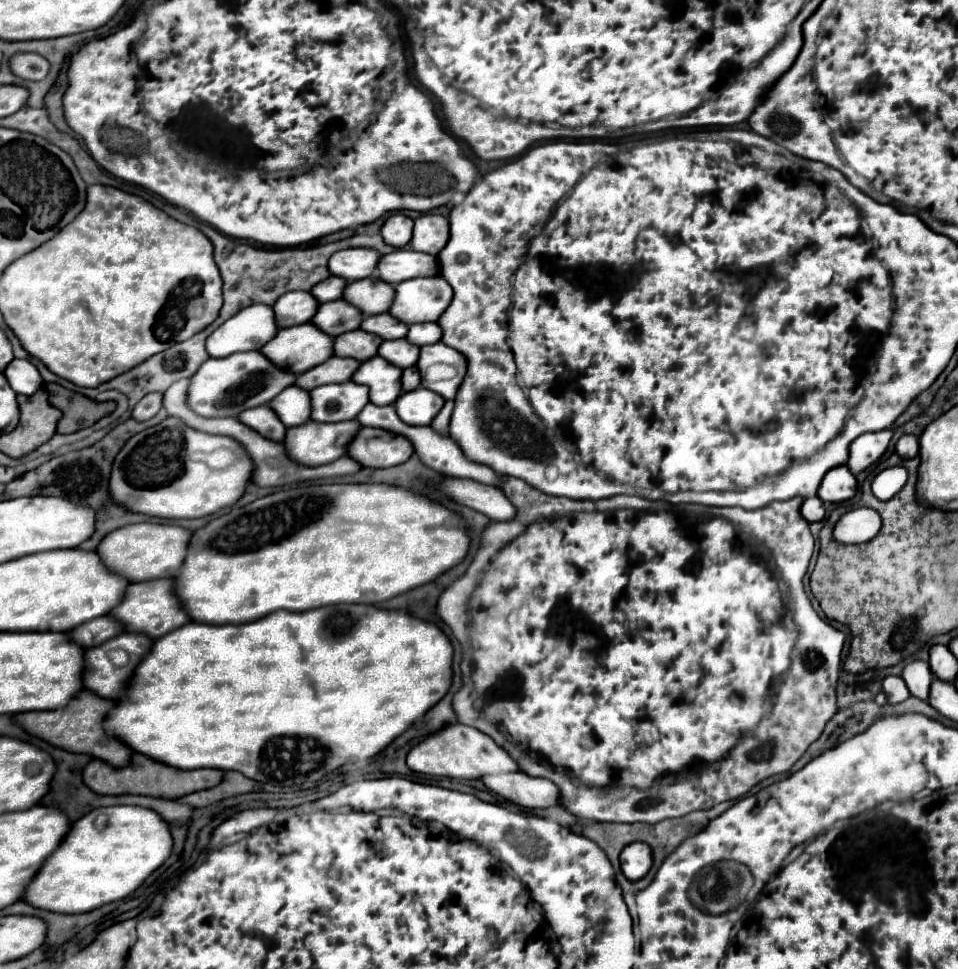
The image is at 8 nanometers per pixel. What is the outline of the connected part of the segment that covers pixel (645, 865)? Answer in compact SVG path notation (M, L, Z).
M644 843L624 847L620 853L620 867L630 881L640 881L652 867L652 849L648 849Z

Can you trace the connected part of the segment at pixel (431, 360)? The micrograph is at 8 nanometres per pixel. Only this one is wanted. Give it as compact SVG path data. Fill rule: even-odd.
M438 341L434 345L420 347L420 359L416 367L420 369L420 387L436 391L444 399L454 399L460 381L464 381L466 357Z

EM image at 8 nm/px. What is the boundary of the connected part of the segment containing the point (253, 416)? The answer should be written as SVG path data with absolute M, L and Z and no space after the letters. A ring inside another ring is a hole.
M268 405L246 409L244 413L240 413L238 419L272 441L282 441L286 435L286 425L278 419L278 415Z

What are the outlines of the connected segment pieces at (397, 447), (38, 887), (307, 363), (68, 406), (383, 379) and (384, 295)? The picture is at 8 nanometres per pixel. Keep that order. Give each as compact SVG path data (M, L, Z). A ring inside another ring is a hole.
M362 427L354 441L348 445L348 455L362 467L394 467L410 459L414 453L406 437L384 429Z
M102 807L78 819L24 893L24 901L56 913L88 913L134 893L170 855L170 825L146 807Z
M304 323L280 329L278 335L260 351L274 361L274 365L292 373L304 373L306 369L316 367L332 357L332 341L334 339L324 337L316 325Z
M48 383L44 385L44 389L50 395L50 405L58 407L64 413L58 421L58 433L74 433L82 427L90 427L116 409L114 401L98 403L80 393L68 391L56 383Z
M380 355L364 361L352 381L370 389L370 403L392 405L402 393L402 369L384 361Z
M366 277L360 281L348 283L348 287L344 289L344 299L356 305L364 315L386 313L392 307L394 295L396 295L396 289L376 277Z

